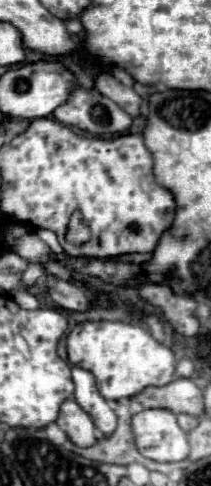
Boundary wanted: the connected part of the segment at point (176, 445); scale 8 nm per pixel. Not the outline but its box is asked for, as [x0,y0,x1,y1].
[132,409,188,461]

